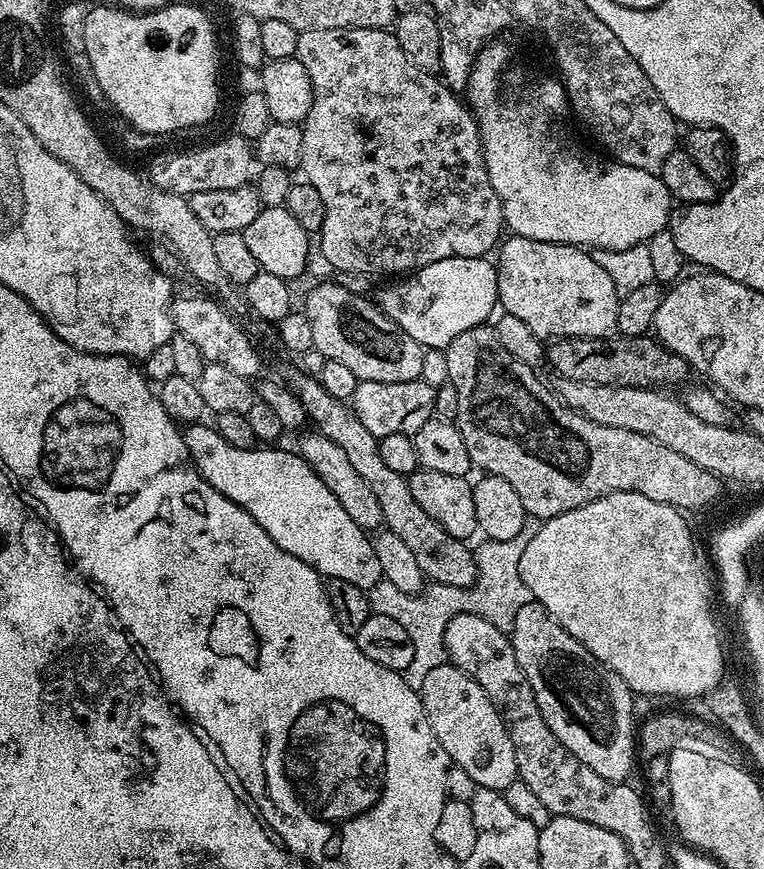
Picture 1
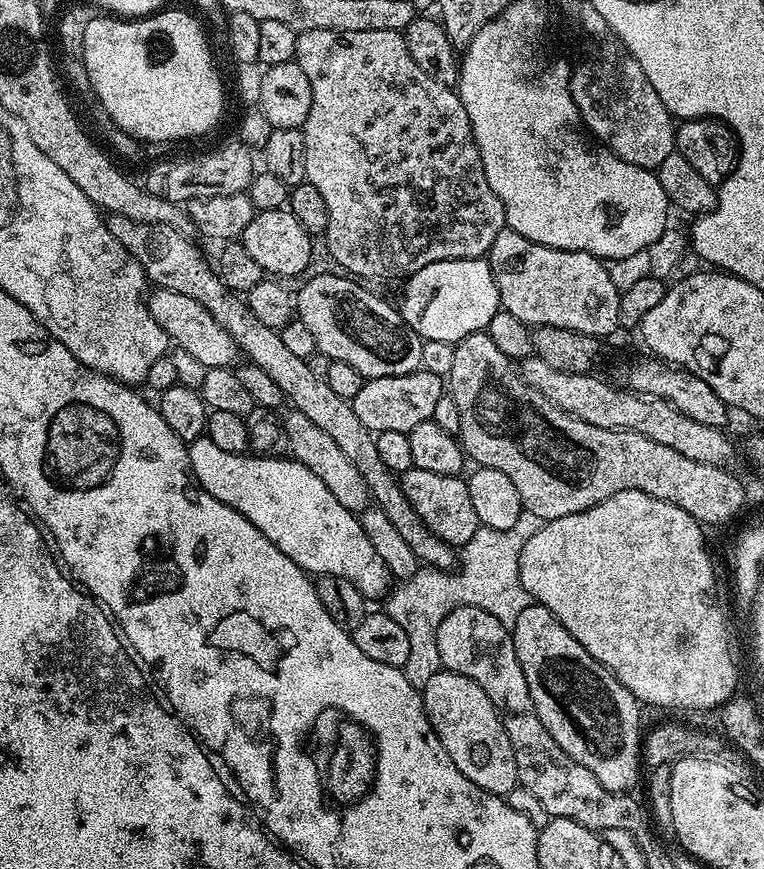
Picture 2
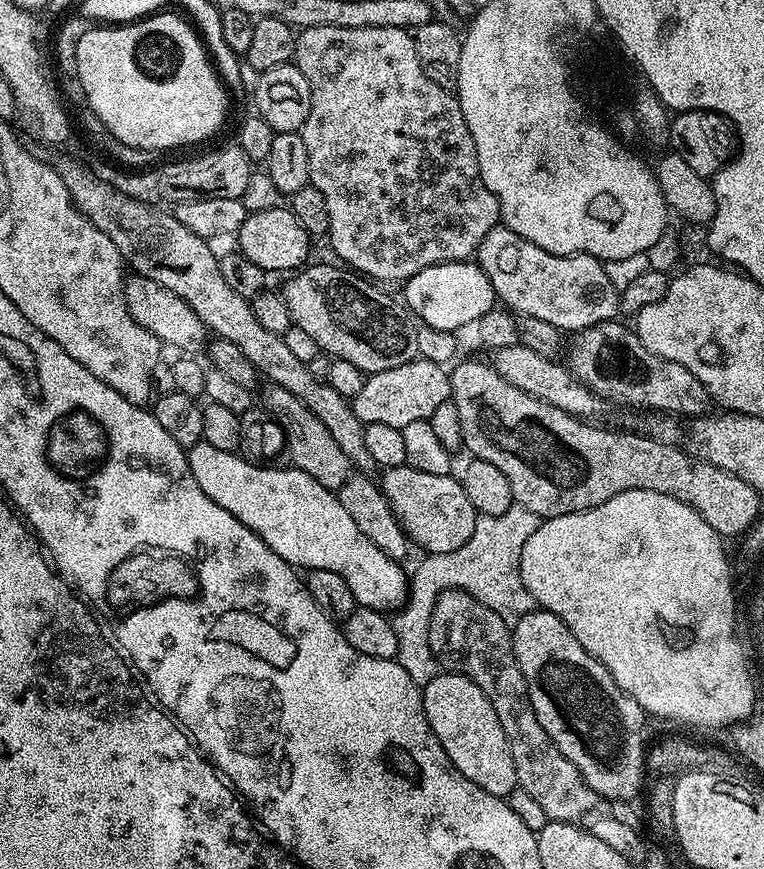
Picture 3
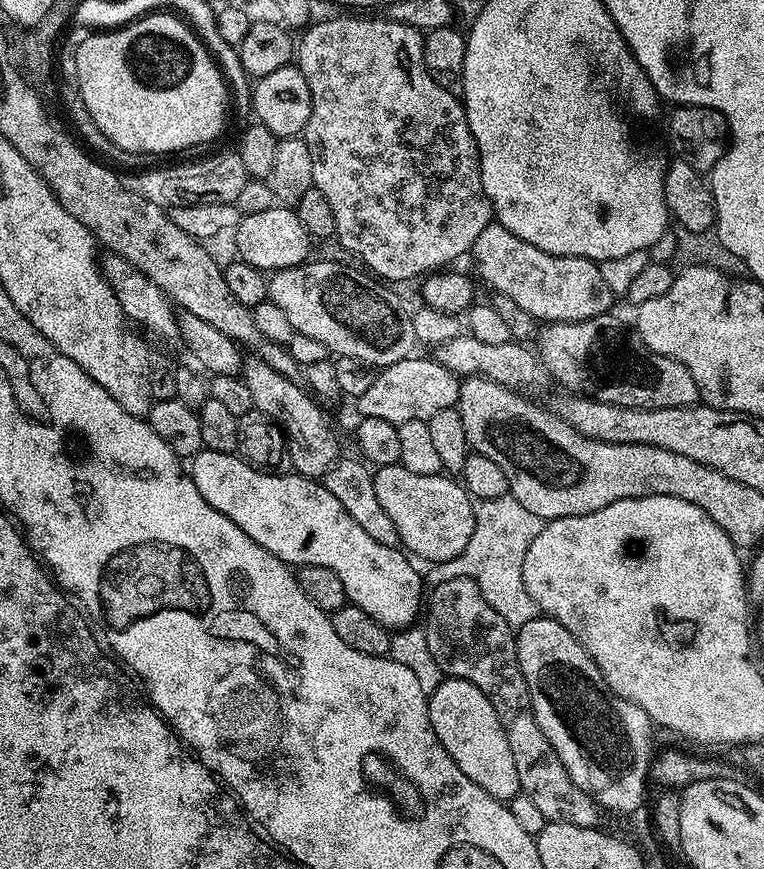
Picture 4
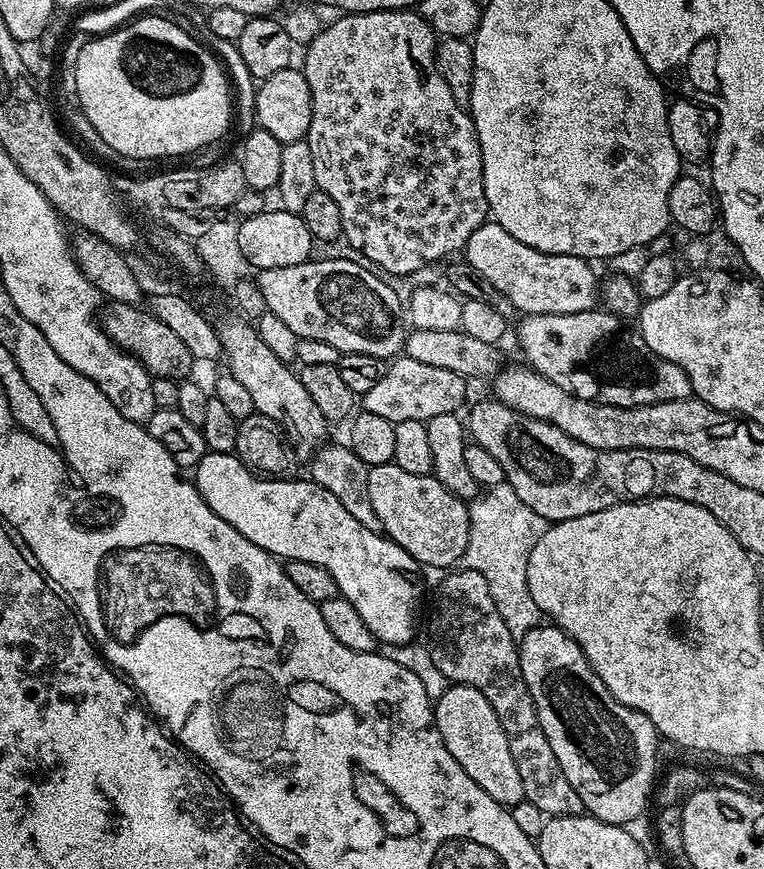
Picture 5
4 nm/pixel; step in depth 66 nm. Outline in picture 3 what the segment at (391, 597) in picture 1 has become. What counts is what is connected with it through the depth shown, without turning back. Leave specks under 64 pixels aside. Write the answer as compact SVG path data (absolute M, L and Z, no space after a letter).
M519 506L497 516L477 515L474 534L470 534L470 542L466 542L466 546L450 554L425 555L425 560L410 572L408 603L391 617L391 621L394 634L398 634L398 654L395 661L404 667L413 682L423 686L438 671L428 637L430 614L438 598L446 590L461 588L478 598L478 602L491 604L493 610L509 622L521 620L526 614L537 611L535 598L522 582L520 559L526 538L530 538L530 534L538 530L541 519L538 514Z

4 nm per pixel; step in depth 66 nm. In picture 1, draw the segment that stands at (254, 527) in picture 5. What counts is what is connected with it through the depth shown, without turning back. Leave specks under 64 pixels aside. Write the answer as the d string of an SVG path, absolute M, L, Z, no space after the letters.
M208 422L187 425L183 434L192 465L202 479L246 509L286 554L302 558L321 577L342 578L342 582L354 582L365 590L382 578L382 566L378 566L369 533L342 510L342 502L330 494L326 482L295 451L283 452L280 446L230 446Z

